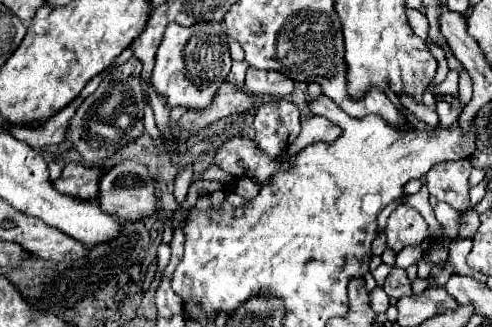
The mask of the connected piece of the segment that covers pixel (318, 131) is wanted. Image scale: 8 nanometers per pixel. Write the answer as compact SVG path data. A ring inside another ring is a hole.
M311 115L301 123L301 133L297 135L297 139L291 145L288 145L287 151L289 155L294 155L301 149L305 149L313 143L319 143L319 141L333 143L339 135L341 135L341 129L337 125L333 125L329 119Z

